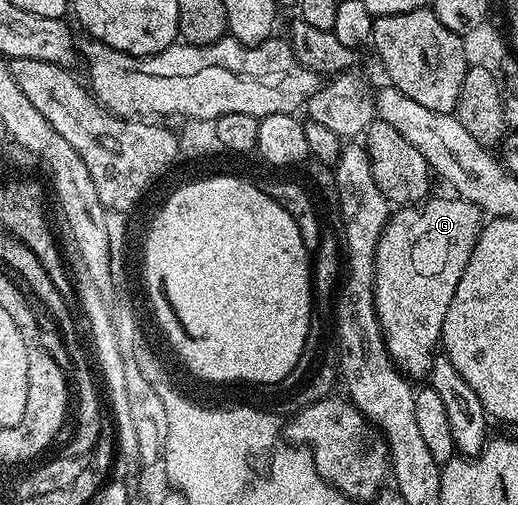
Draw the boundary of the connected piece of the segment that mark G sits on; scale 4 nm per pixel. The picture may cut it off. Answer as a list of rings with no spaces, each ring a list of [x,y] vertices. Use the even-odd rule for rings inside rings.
[[[426,198],[419,204],[398,207],[385,223],[375,250],[373,305],[389,357],[393,359],[397,369],[410,378],[425,378],[429,375],[433,357],[439,352],[441,327],[445,321],[447,306],[451,306],[455,286],[459,286],[459,278],[463,278],[463,270],[471,258],[471,250],[475,250],[475,242],[483,227],[483,213],[479,206],[460,198],[433,199]]]

